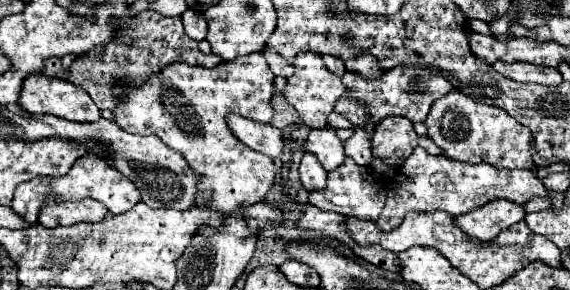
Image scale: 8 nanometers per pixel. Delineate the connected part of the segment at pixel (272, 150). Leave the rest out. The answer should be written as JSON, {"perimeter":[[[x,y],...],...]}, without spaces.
{"perimeter":[[[229,113],[227,121],[229,121],[229,129],[233,131],[233,135],[241,143],[251,147],[253,151],[269,155],[269,157],[281,155],[283,137],[281,137],[281,131],[275,129],[273,125],[249,121],[249,119],[245,119],[241,115],[235,115],[235,113]]]}

